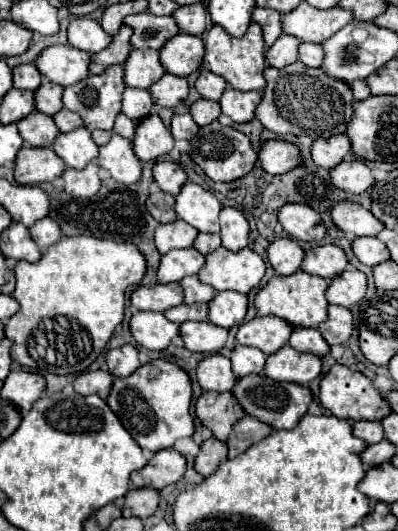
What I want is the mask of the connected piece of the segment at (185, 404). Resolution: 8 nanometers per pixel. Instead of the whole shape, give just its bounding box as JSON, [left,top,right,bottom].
[107,359,193,453]

